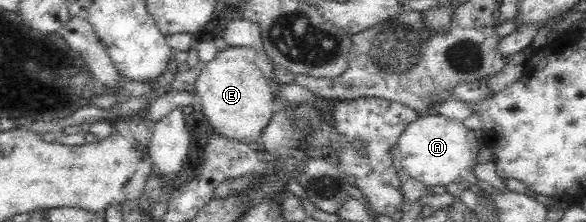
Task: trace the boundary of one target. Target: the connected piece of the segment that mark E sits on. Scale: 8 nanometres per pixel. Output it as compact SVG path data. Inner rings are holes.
M229 47L216 51L214 59L204 63L194 82L196 106L212 125L213 131L240 143L256 143L274 115L276 105L269 83L256 64L257 53L251 47Z

